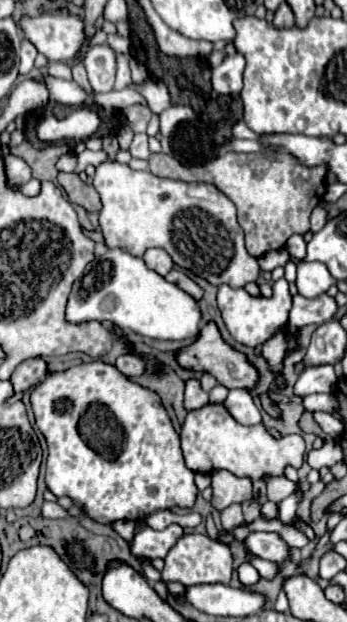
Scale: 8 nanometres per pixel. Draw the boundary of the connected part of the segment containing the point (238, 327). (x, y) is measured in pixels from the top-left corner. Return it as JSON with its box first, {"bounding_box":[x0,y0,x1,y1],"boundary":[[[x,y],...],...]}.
{"bounding_box":[217,279,291,345],"boundary":[[[279,279],[273,283],[273,297],[271,299],[257,299],[251,297],[243,289],[233,289],[229,285],[221,285],[217,293],[217,305],[221,309],[223,321],[231,335],[241,341],[243,345],[263,345],[277,329],[281,329],[287,323],[287,313],[291,309],[291,293],[287,289],[287,281]]]}

